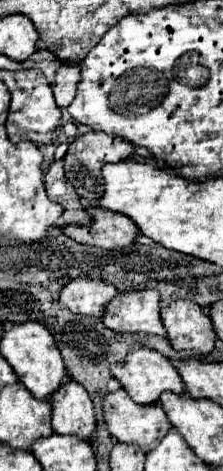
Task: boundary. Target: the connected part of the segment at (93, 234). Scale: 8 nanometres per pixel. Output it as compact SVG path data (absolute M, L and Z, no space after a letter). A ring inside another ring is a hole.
M87 207L91 225L63 225L63 233L83 245L95 245L103 249L125 247L135 241L139 229L131 219L119 213L111 213L101 207Z

